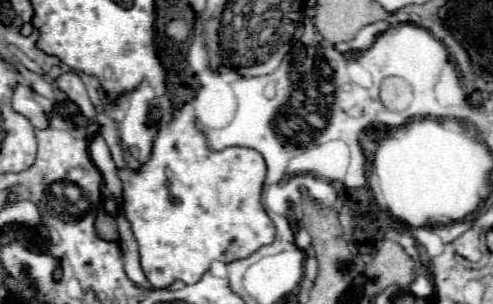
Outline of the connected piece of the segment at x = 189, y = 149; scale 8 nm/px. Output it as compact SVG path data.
M190 104L176 110L172 122L158 130L148 162L144 162L138 170L118 170L118 178L122 180L122 202L106 198L104 208L112 218L116 218L120 210L128 218L140 246L142 270L154 288L170 288L176 280L196 284L210 270L212 262L228 264L248 258L252 252L272 244L274 240L274 224L260 202L266 178L264 158L260 152L245 147L228 147L212 152L206 146L204 134L194 124L194 110Z

